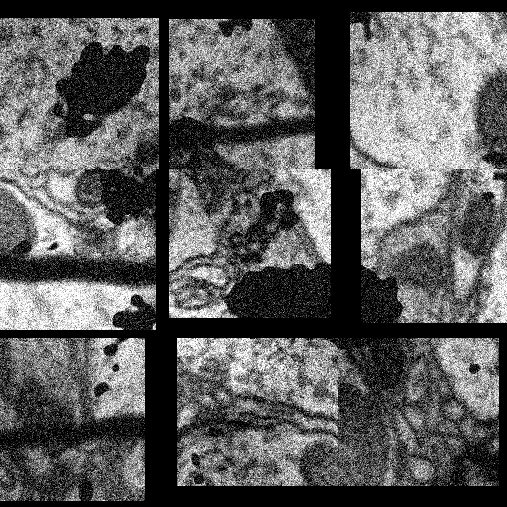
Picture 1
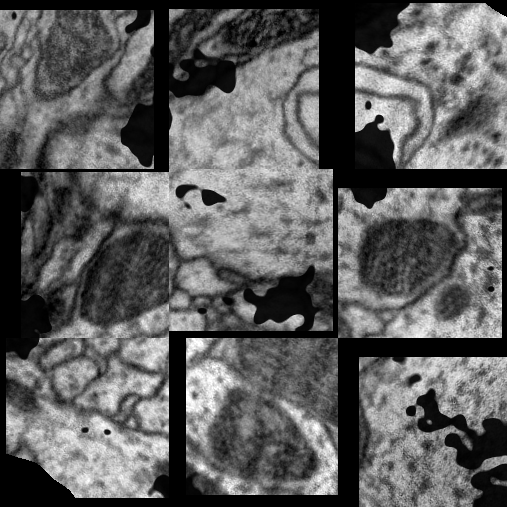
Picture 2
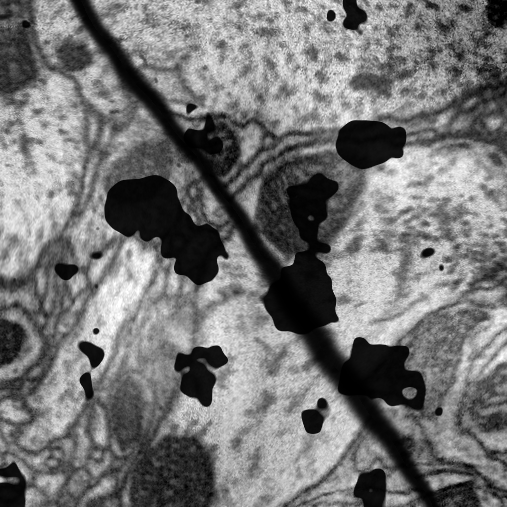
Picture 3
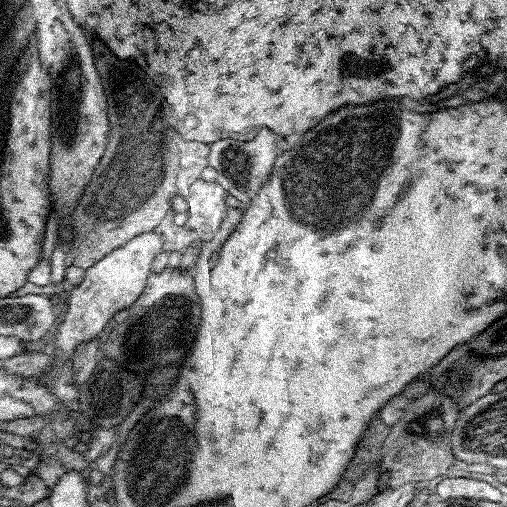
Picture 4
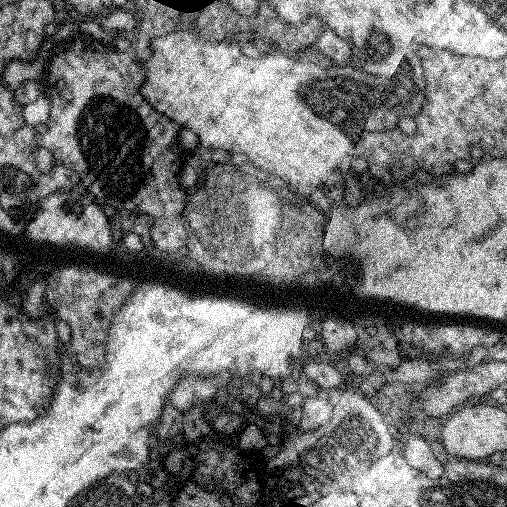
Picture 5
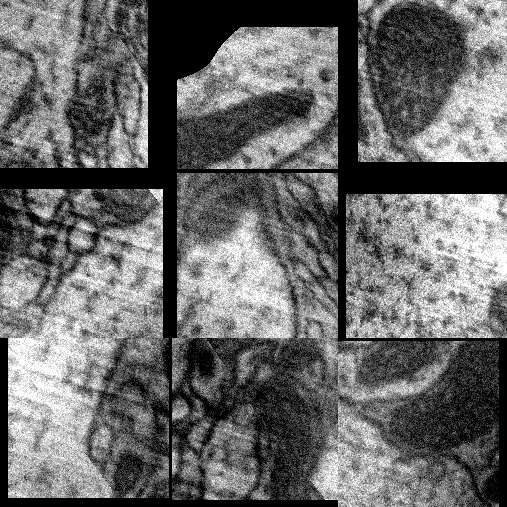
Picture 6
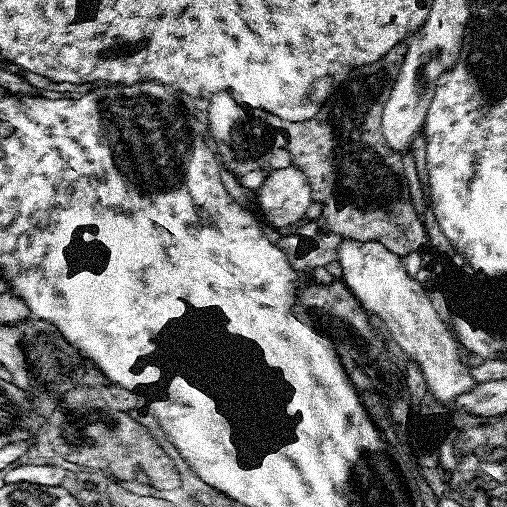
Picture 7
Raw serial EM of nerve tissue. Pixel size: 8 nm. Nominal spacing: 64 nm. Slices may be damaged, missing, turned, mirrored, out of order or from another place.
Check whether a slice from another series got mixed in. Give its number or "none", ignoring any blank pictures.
5

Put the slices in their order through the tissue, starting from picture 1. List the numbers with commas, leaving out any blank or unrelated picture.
1, 3, 7, 4, 6, 2

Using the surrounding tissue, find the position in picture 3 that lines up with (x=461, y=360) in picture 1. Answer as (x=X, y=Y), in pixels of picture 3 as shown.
(x=58, y=411)

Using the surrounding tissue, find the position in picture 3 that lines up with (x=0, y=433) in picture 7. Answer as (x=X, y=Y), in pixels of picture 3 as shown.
(x=483, y=432)

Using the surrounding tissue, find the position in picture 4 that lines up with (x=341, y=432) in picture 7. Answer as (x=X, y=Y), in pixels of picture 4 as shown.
(x=197, y=397)

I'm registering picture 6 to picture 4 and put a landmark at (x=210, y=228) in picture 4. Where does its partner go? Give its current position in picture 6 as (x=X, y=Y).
(x=39, y=273)

